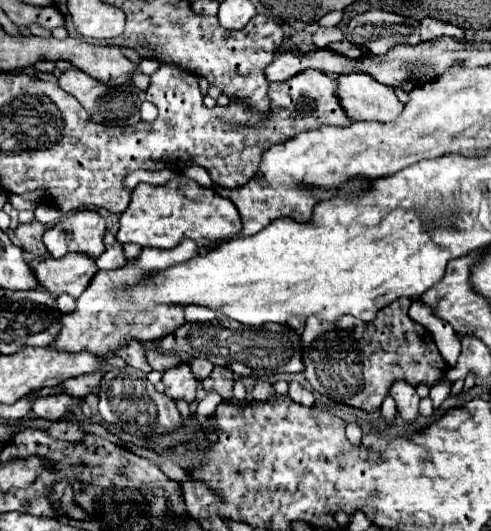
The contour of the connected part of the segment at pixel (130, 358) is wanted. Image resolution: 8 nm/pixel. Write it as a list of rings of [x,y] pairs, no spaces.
[[[131,341],[131,345],[127,345],[125,349],[121,349],[117,355],[123,357],[127,365],[131,365],[131,367],[135,367],[135,369],[141,369],[143,373],[153,371],[153,369],[149,367],[149,363],[147,363],[147,357],[145,357],[145,349],[143,349],[143,345],[139,345],[137,341]]]

